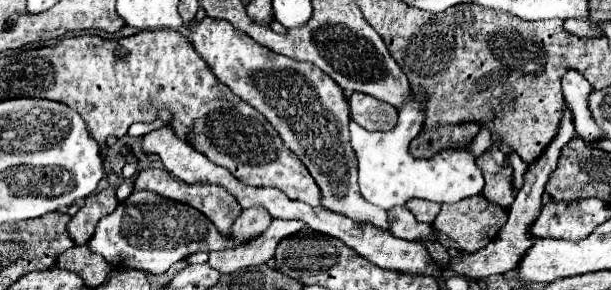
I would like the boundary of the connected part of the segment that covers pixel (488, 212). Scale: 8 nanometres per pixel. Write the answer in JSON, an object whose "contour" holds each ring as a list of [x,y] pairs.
{"contour":[[[471,196],[467,200],[459,200],[455,204],[441,204],[441,210],[437,214],[437,218],[433,220],[433,228],[449,238],[453,238],[461,250],[465,252],[477,252],[483,246],[487,246],[495,234],[503,228],[503,224],[507,222],[507,210],[497,208],[487,204],[483,198],[479,196]]]}

